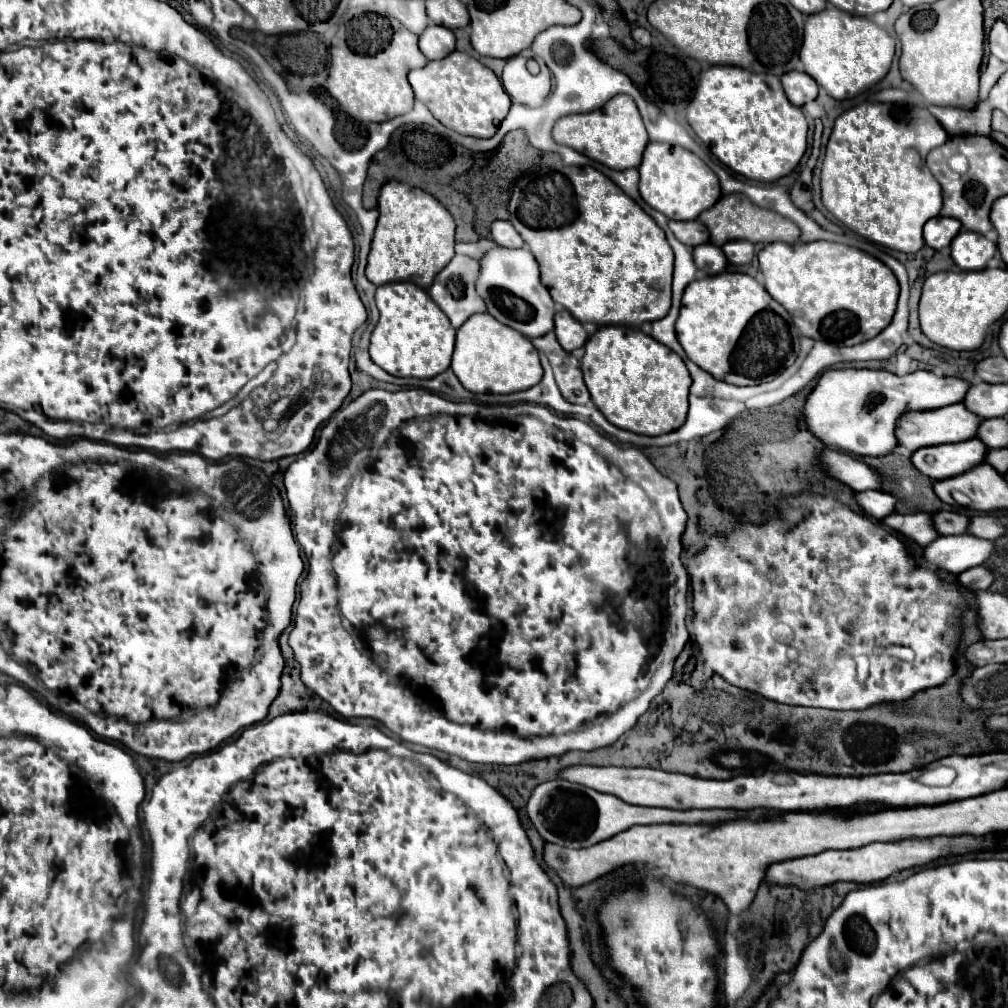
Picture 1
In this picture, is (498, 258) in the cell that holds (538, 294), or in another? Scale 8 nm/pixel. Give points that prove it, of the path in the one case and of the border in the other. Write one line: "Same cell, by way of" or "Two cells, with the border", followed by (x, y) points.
Same cell, by way of (509, 283)

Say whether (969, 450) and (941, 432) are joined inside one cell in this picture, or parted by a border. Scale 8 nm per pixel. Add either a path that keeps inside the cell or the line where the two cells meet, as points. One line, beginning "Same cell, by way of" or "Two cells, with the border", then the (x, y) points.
Two cells, with the border (914, 452), (920, 450), (921, 448), (926, 448), (929, 446), (938, 446), (941, 444), (964, 442), (965, 440), (970, 440), (971, 438), (976, 437)

